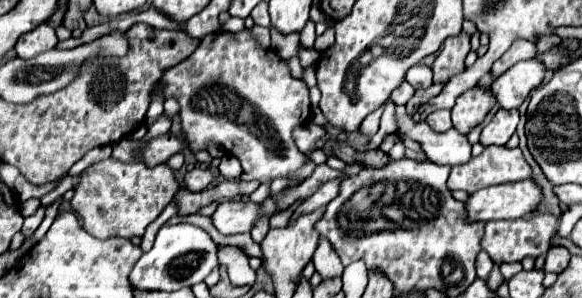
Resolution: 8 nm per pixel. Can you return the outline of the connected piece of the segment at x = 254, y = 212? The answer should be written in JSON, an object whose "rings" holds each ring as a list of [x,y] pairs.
{"rings":[[[270,195],[262,205],[251,201],[233,200],[220,203],[216,213],[212,215],[212,219],[214,219],[216,229],[222,235],[234,235],[234,233],[250,233],[256,221],[260,221],[262,217],[278,215],[278,213],[282,213],[282,211],[276,209],[276,201]]]}

